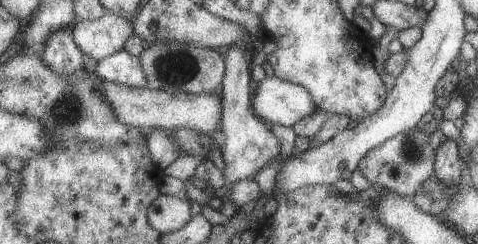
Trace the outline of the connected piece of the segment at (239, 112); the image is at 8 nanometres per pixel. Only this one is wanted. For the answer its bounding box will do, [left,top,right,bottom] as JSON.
[215,40,280,201]

